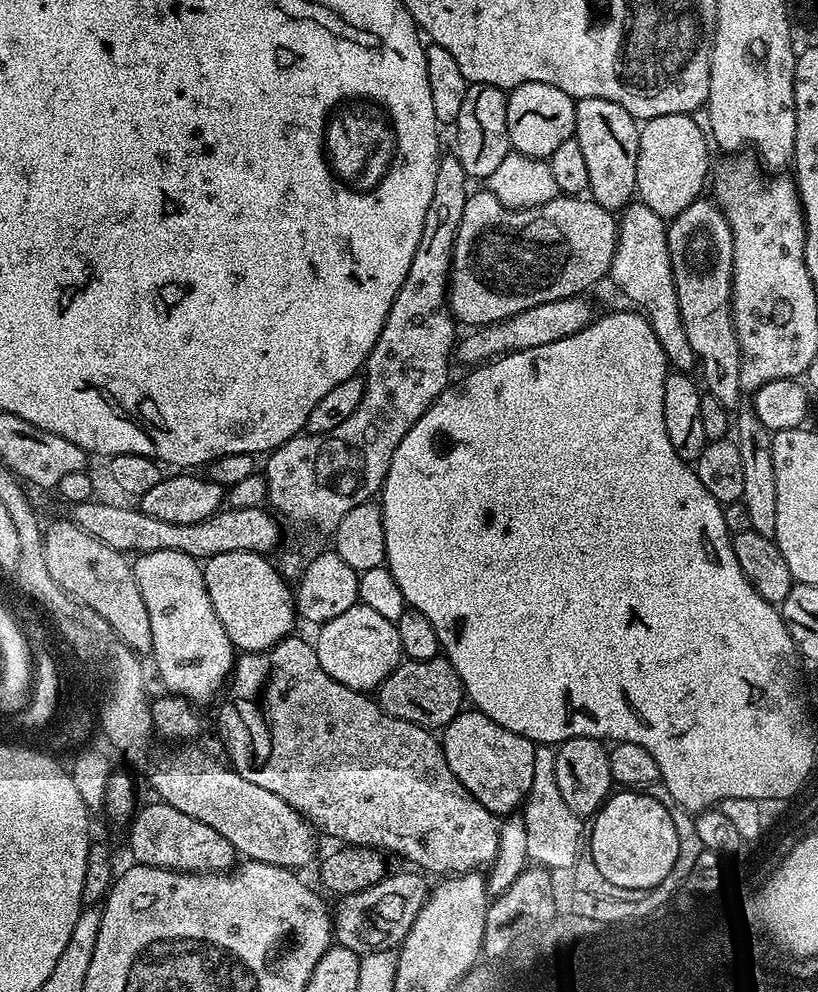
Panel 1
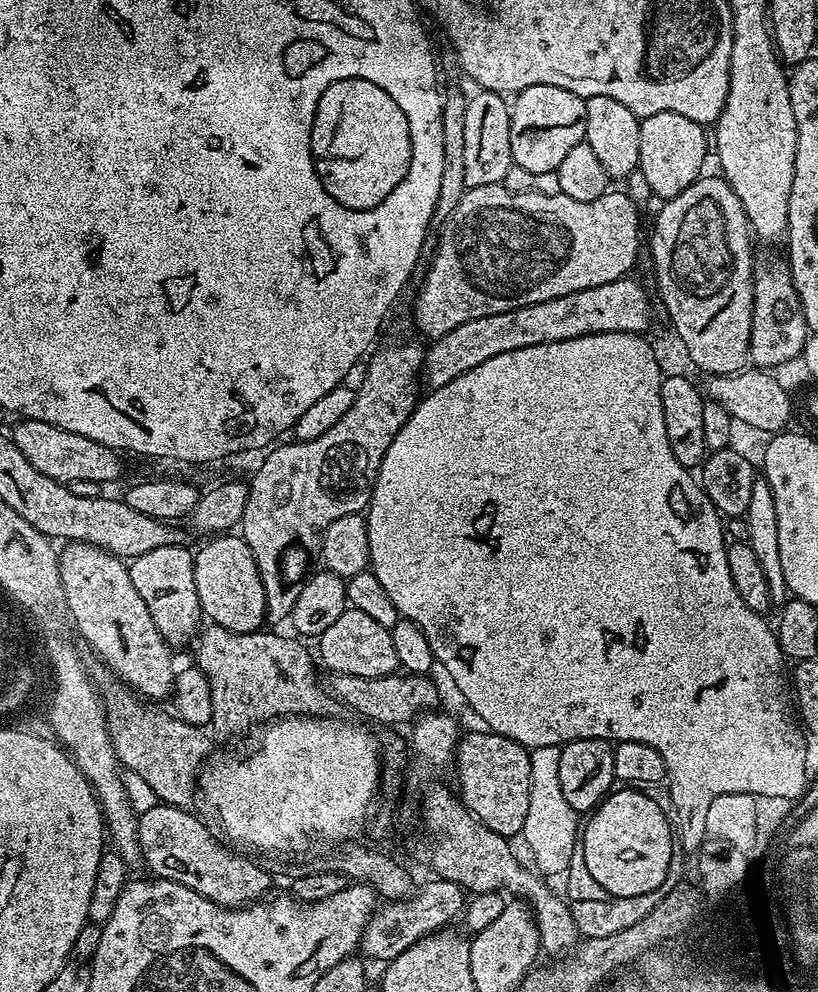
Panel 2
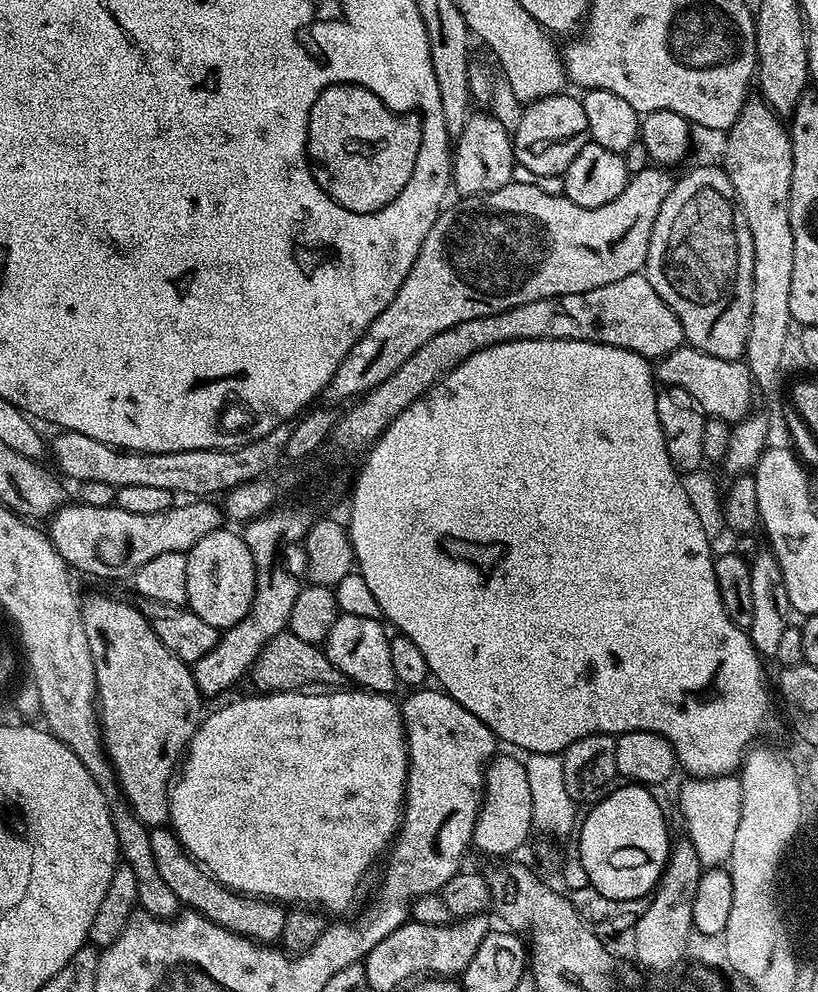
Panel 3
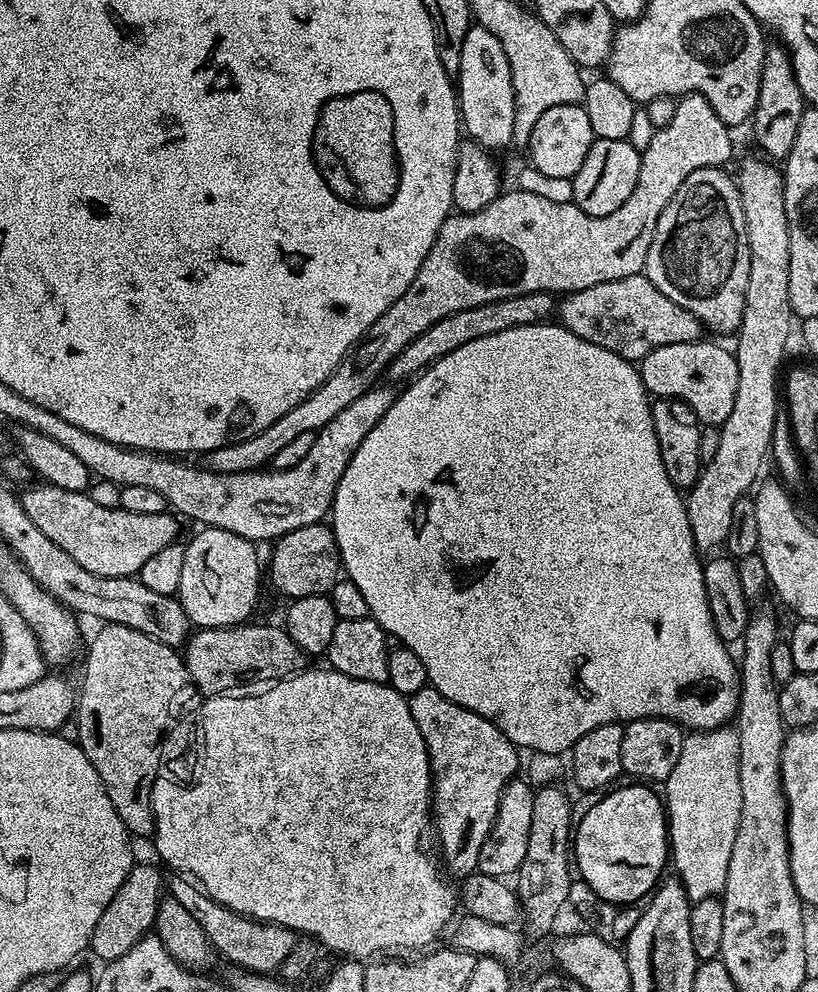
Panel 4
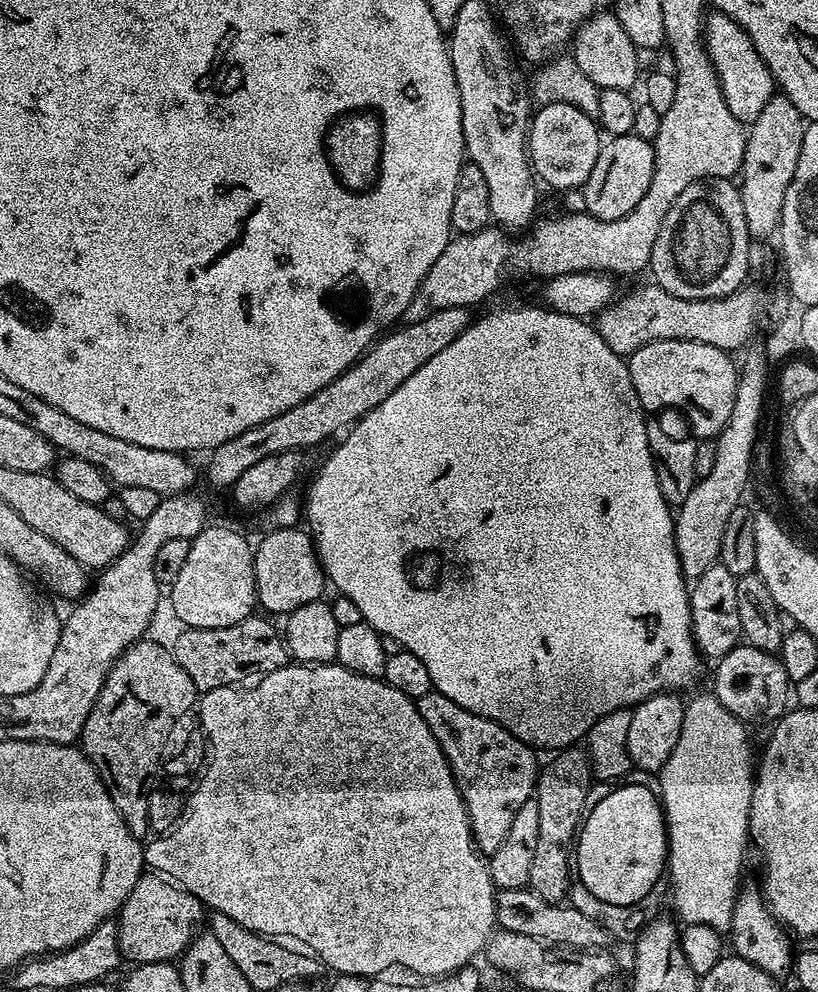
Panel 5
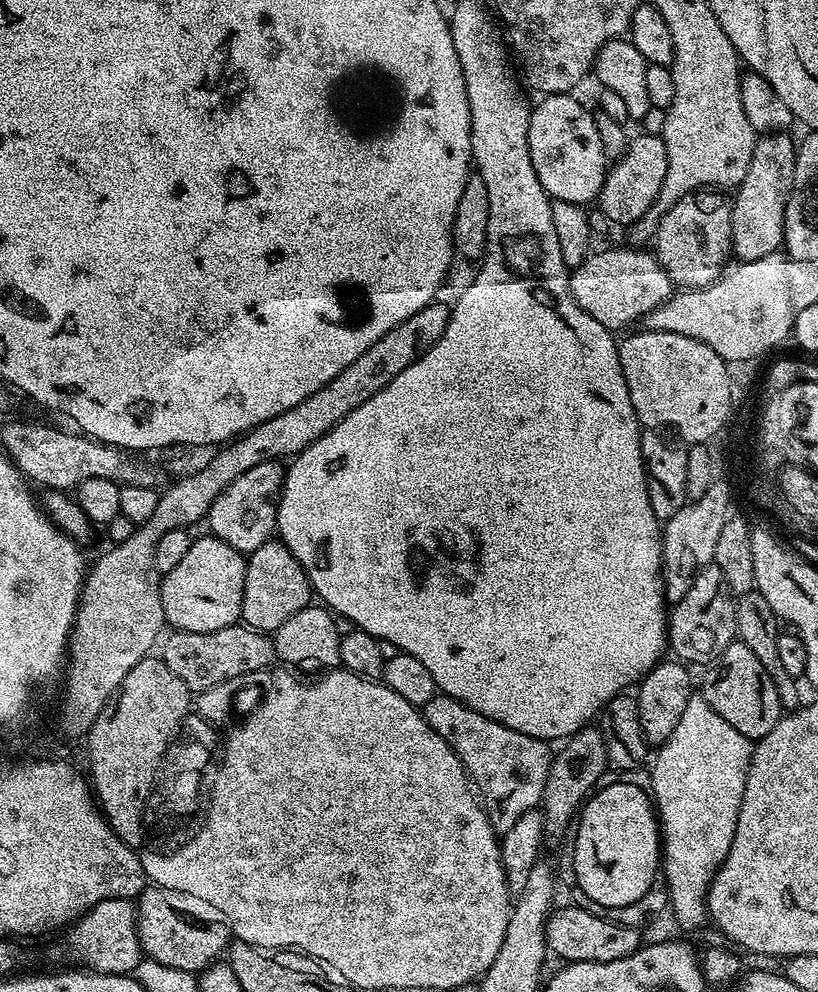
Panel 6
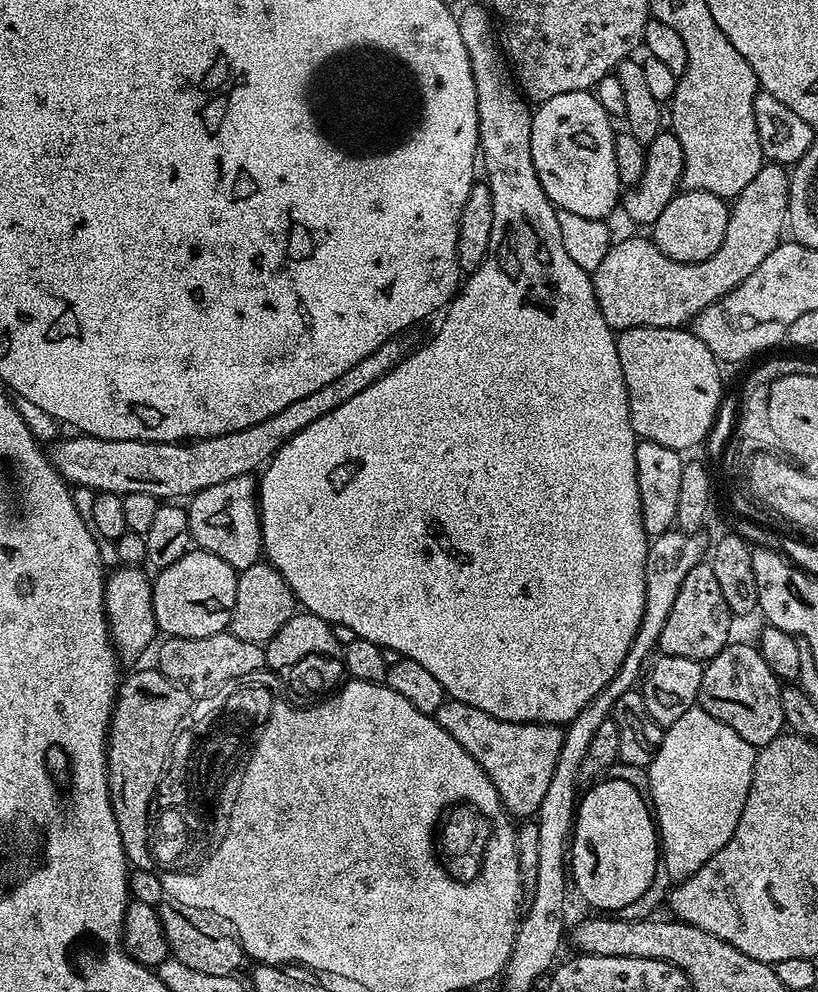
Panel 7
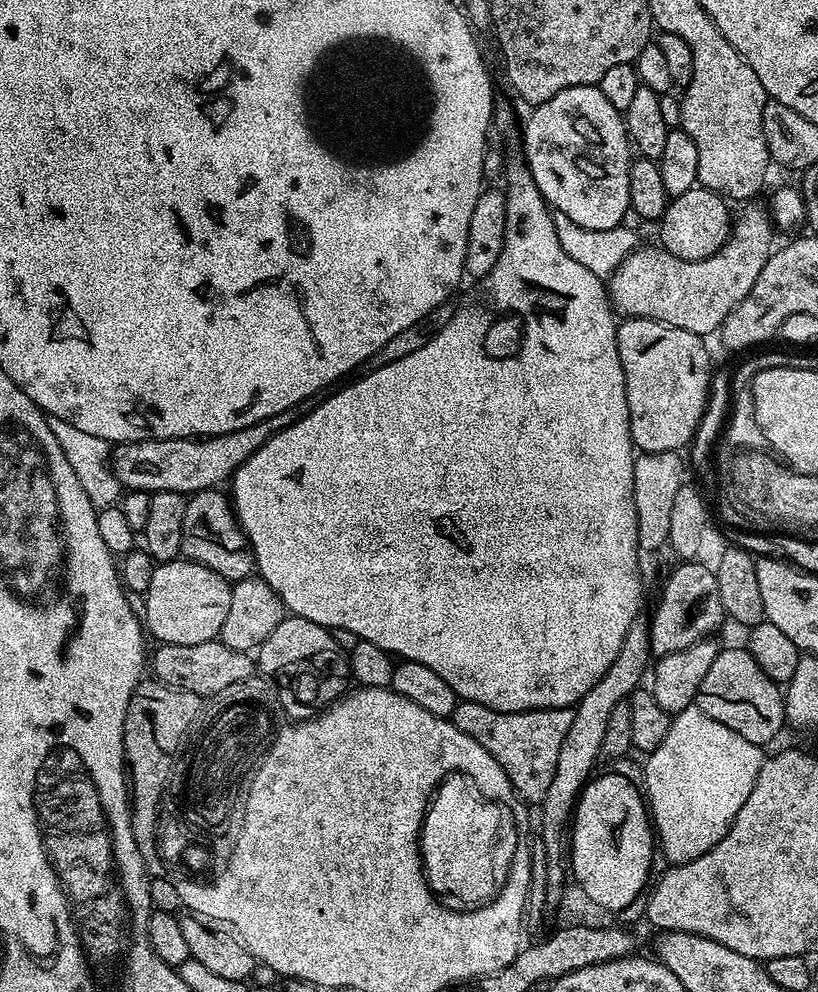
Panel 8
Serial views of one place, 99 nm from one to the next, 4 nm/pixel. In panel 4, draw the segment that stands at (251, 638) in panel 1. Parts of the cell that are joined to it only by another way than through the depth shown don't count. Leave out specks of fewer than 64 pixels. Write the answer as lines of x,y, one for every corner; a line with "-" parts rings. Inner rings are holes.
207,526
199,529
200,533
193,538
192,541
187,541
184,550
184,561
182,562
182,582
180,583
180,591
178,599
180,605
186,610
188,615
189,625
195,626
197,629
201,628
230,628
237,624
245,623
249,619
248,616
256,608
256,599
260,596
260,556
256,553
257,545
251,540
242,538
238,534
234,534
230,530
222,530
221,528
210,528

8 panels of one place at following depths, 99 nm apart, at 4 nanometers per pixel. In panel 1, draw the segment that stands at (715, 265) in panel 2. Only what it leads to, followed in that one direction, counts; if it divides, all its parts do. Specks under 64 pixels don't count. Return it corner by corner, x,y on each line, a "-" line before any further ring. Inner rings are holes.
707,198
695,200
693,204
686,206
686,210
682,210
682,214
671,217
668,224
668,253
670,254
670,266
672,267
672,277
674,278
674,290
678,296
678,310
682,312
682,326
686,326
686,338
690,338
690,346
696,355
698,372
704,375
704,380
702,379
703,387
710,394
714,394
718,398
718,402
722,402
722,406
726,406
732,410
735,409
735,404
739,402
740,396
742,397
742,389
740,387
740,383
742,382
742,354
738,346
736,327
732,321
732,263
734,262
734,242
732,241
732,231
726,222
724,212
719,204
713,202
711,199
708,200

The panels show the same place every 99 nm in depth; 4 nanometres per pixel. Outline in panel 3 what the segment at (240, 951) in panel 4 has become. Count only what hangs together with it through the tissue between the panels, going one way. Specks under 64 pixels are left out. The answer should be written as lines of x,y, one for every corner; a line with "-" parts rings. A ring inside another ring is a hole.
171,827
153,828
151,834
150,850
154,850
154,862
158,862
158,874
162,874
166,882
170,882
170,890
174,890
174,894
185,909
202,914
210,918
210,922
244,936
247,940
272,946
281,939
288,913
279,903
232,892
224,884
219,884
189,856

